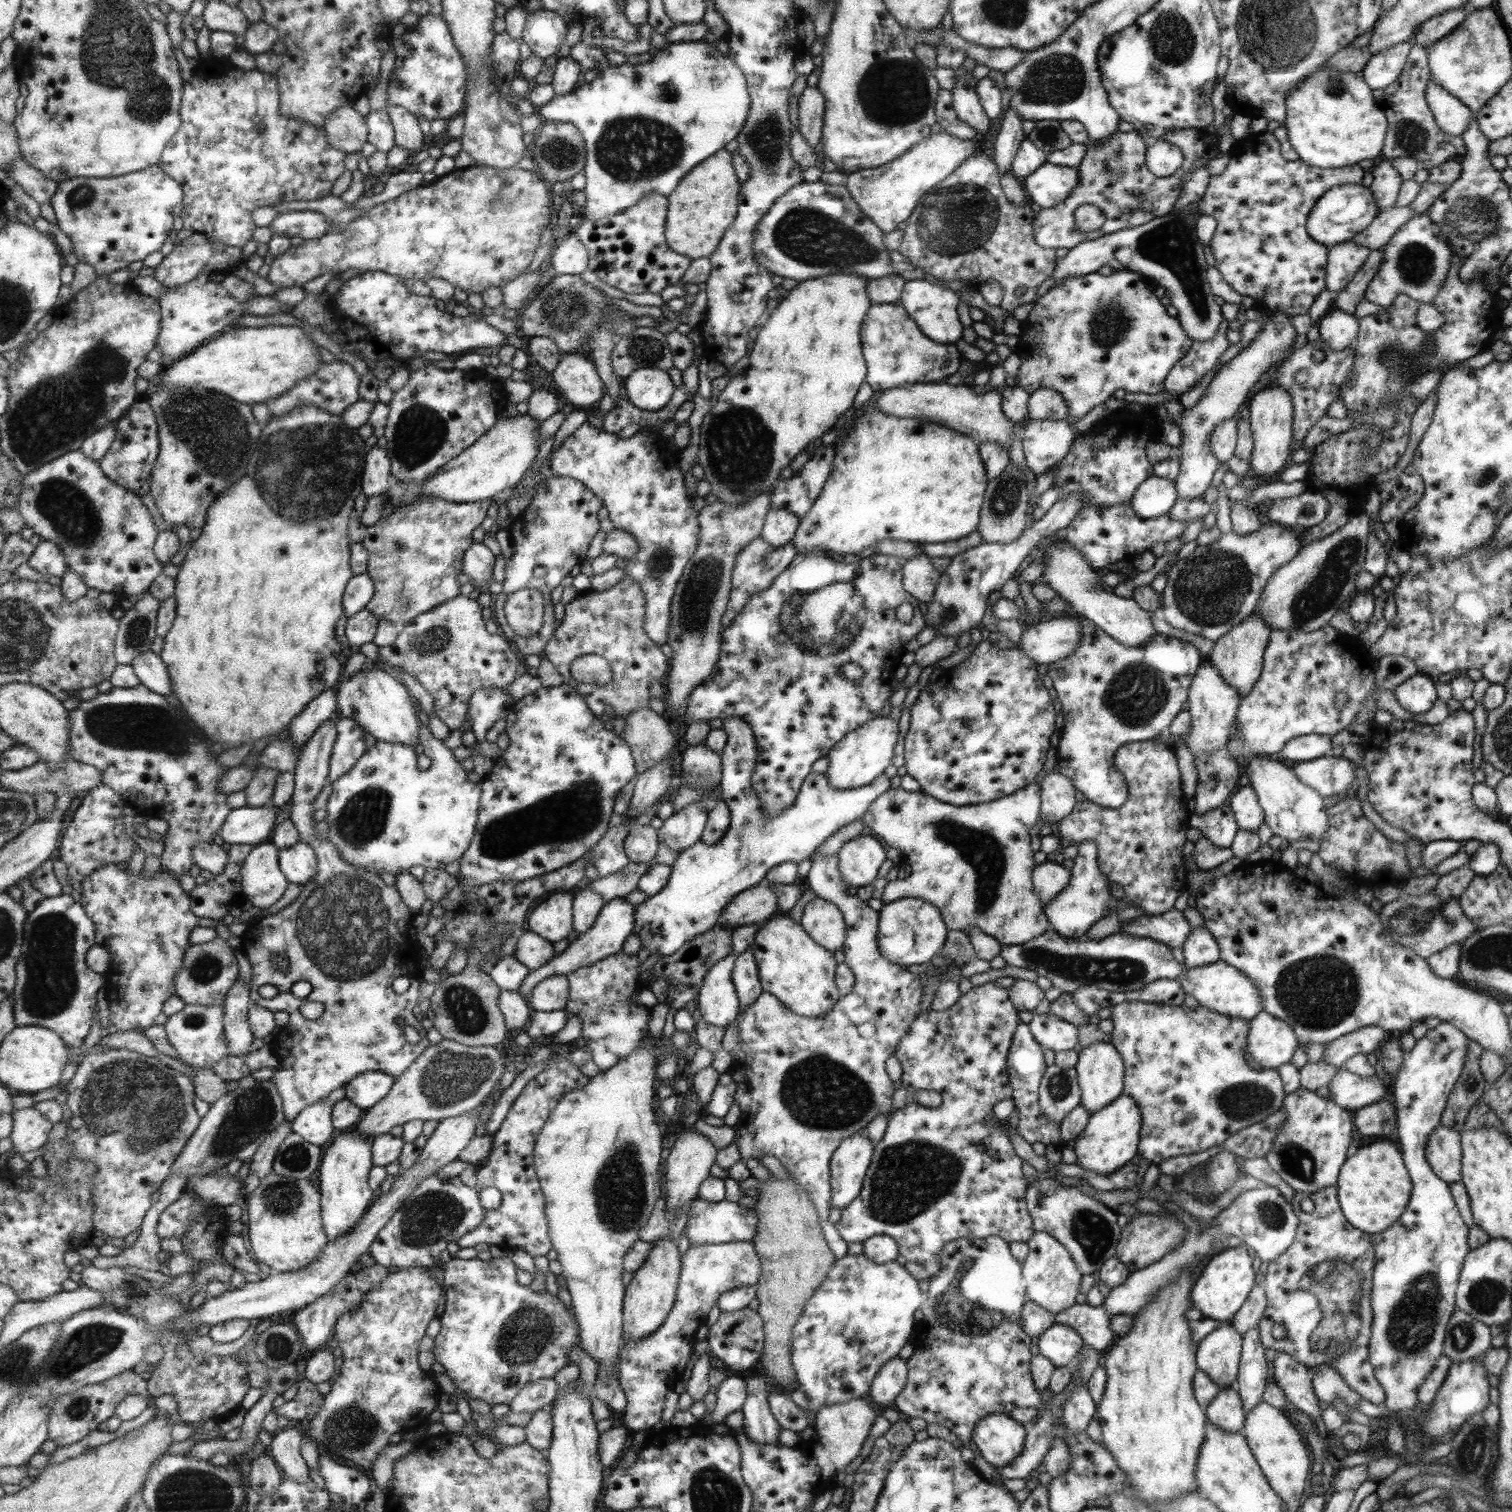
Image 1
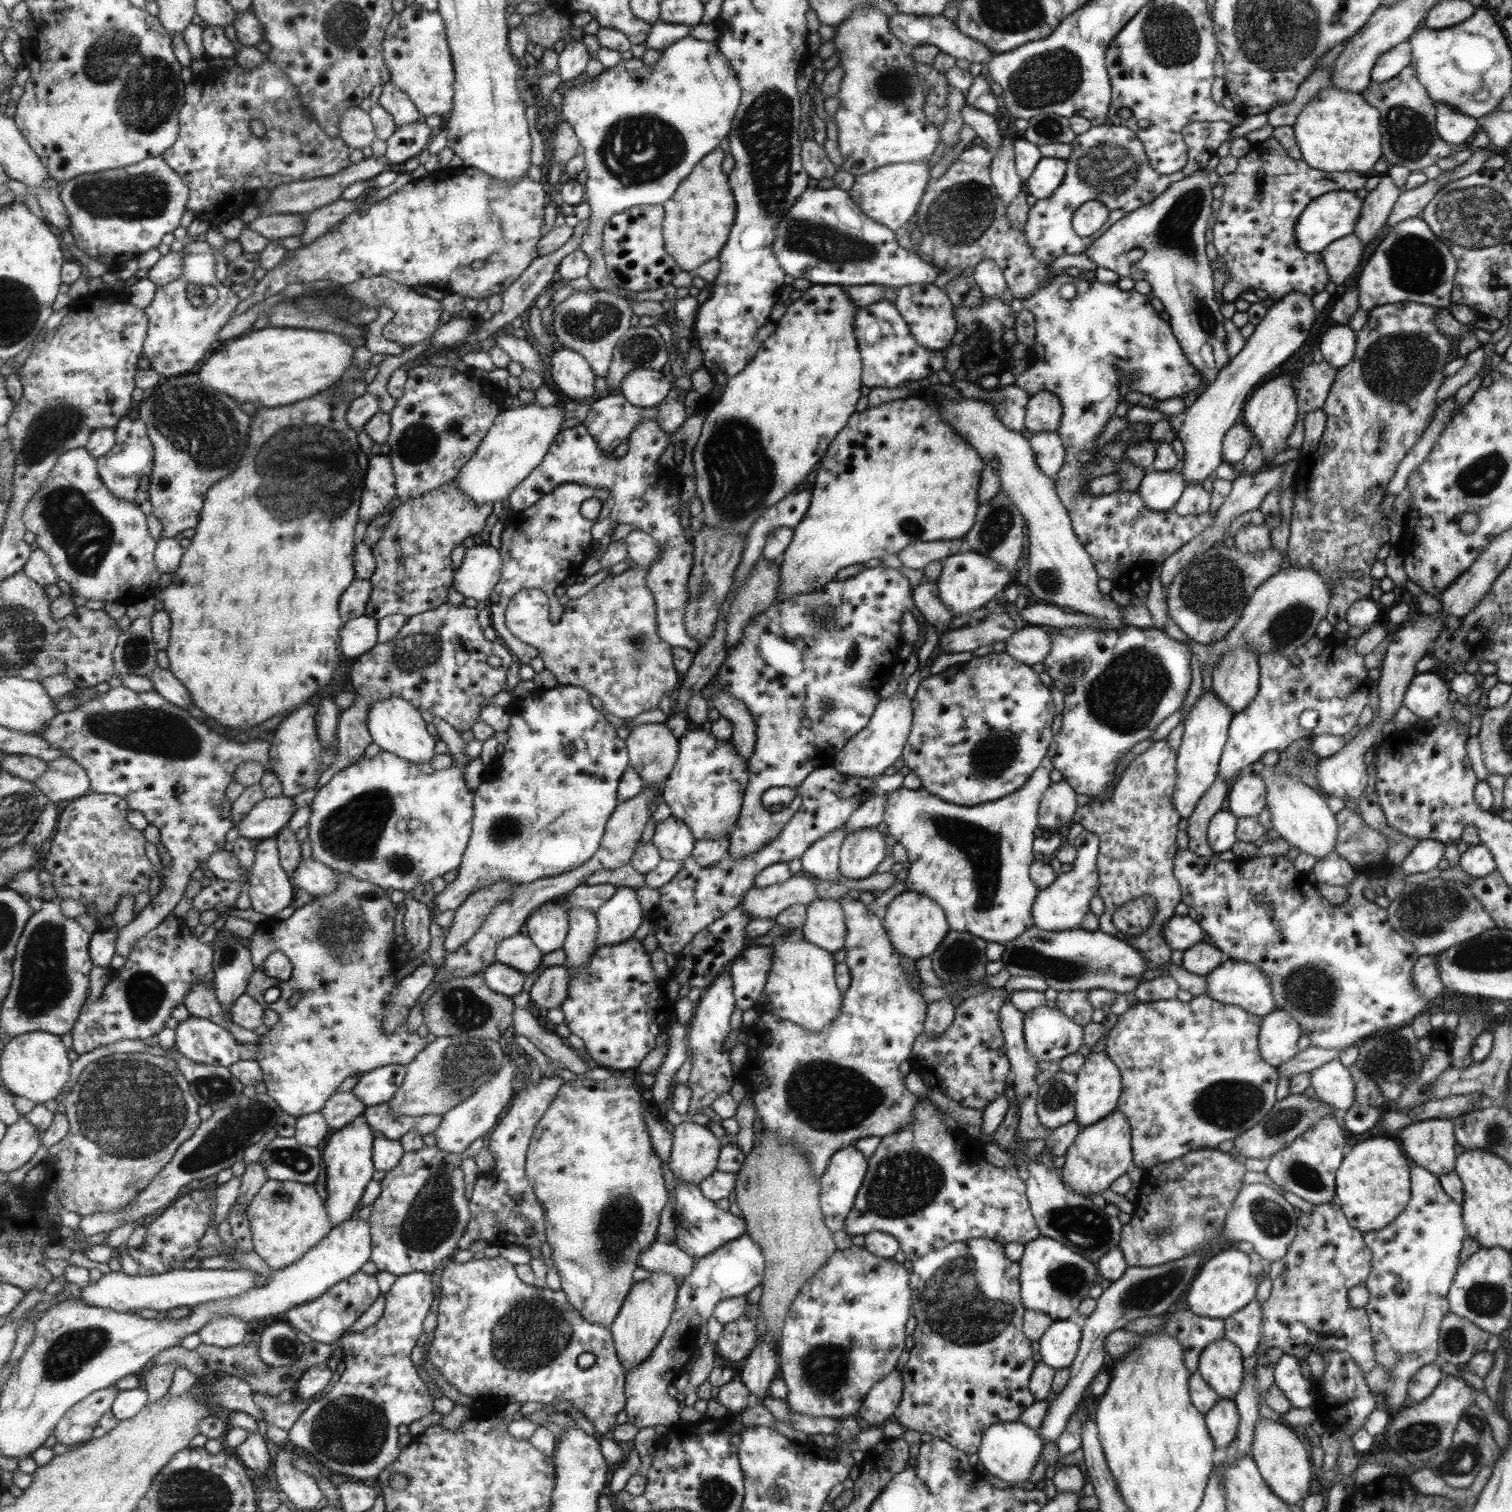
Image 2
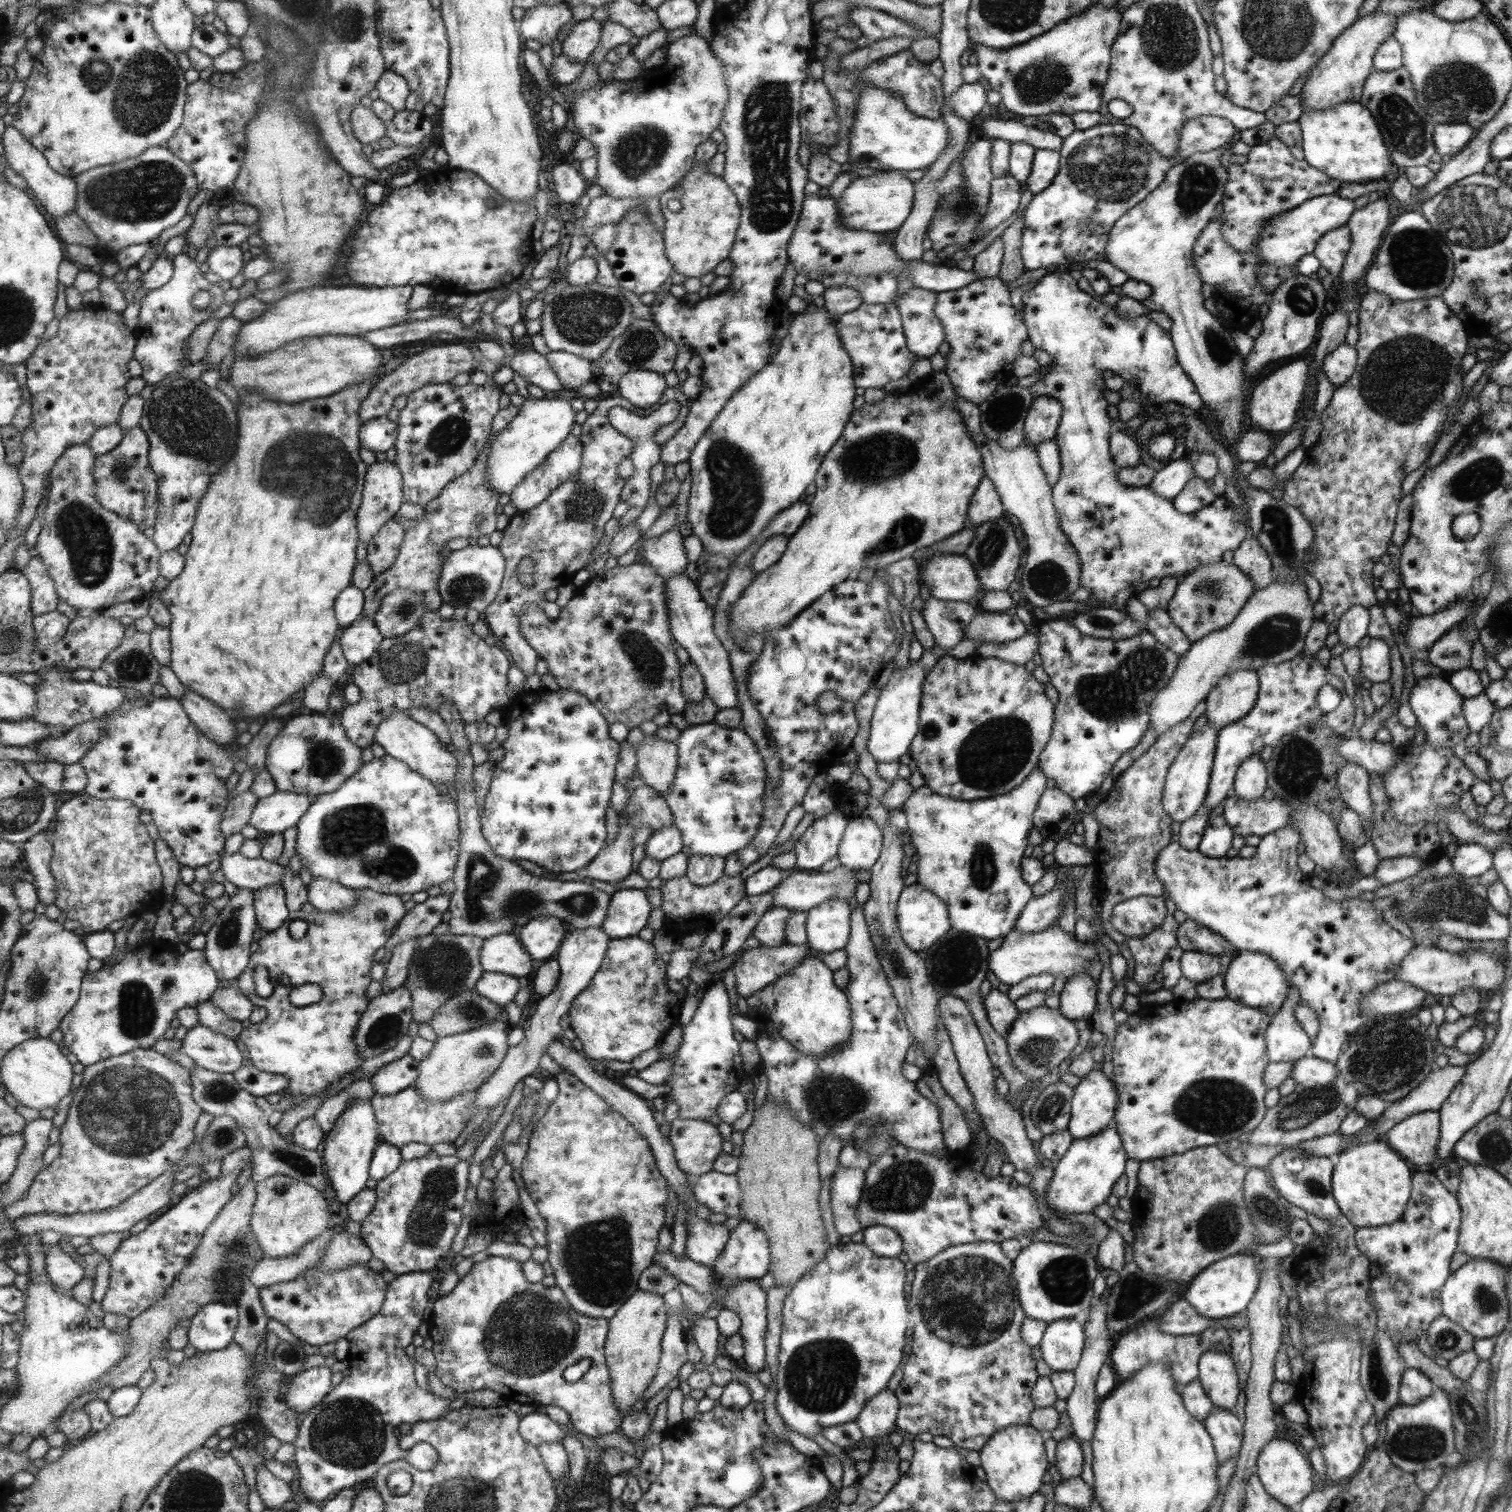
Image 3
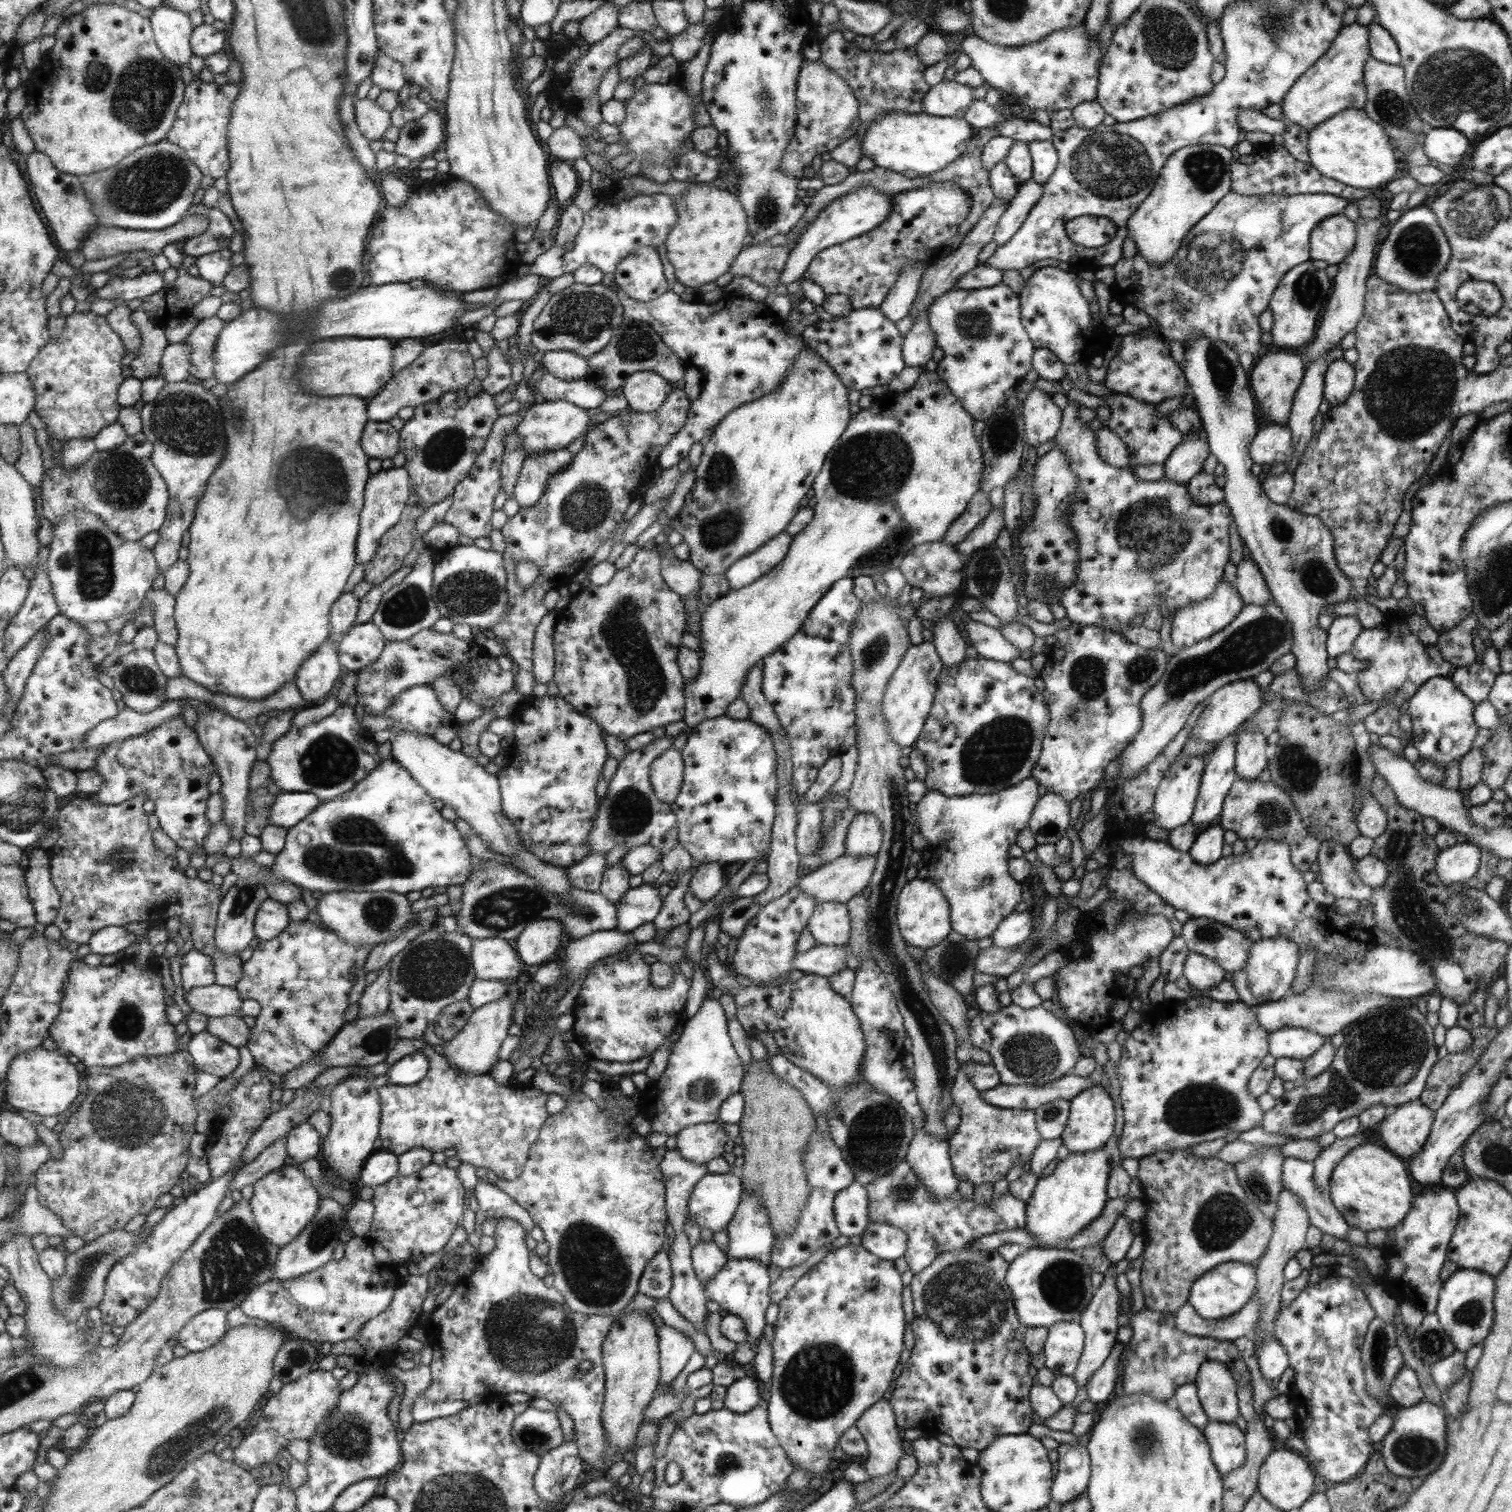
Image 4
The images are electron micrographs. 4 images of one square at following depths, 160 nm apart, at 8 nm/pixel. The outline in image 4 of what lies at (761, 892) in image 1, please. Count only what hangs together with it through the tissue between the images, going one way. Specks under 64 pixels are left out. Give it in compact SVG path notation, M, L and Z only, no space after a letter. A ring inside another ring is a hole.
M843 855L827 864L821 865L811 873L801 876L796 884L799 890L805 894L811 895L818 903L821 902L839 902L847 903L851 897L863 893L869 885L875 868L876 858L856 857Z

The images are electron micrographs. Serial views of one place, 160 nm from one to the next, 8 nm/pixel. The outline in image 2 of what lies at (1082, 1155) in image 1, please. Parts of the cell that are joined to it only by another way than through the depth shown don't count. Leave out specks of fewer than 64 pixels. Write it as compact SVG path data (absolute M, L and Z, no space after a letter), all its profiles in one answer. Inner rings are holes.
M1118 1110L1102 1118L1094 1125L1081 1128L1074 1141L1067 1147L1060 1179L1073 1194L1088 1196L1110 1188L1115 1180L1126 1174L1133 1165L1133 1150L1130 1146L1130 1123Z

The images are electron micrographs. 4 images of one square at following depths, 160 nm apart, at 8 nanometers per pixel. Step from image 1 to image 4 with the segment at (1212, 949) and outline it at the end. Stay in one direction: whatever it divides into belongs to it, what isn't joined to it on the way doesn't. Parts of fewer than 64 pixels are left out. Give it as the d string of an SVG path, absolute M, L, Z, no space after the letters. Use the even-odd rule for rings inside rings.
M1188 952L1182 976L1187 980L1189 987L1201 992L1221 983L1224 980L1225 972L1205 955Z

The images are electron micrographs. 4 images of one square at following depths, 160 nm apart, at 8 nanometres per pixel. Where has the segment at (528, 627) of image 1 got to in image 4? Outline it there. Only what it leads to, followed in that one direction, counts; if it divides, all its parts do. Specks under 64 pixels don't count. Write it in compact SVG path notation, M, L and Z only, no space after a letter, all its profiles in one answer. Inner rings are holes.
M650 543L643 546L636 554L633 562L623 570L617 570L613 579L603 586L589 585L581 589L571 598L569 606L561 611L554 632L554 645L556 648L556 677L554 682L558 686L559 694L570 702L577 710L594 718L603 731L623 741L637 736L640 733L652 733L655 728L669 726L673 722L683 720L686 715L686 678L683 676L679 664L681 638L687 632L688 615L685 613L685 602L681 595L675 593L667 584L662 575L661 548Z

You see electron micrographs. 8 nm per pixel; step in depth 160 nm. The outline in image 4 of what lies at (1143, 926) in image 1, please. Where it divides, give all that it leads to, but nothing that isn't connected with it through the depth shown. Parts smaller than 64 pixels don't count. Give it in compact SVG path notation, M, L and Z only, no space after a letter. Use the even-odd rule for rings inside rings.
M1203 917L1187 919L1179 936L1183 938L1188 952L1205 955L1223 971L1232 974L1246 966L1253 945L1241 932Z

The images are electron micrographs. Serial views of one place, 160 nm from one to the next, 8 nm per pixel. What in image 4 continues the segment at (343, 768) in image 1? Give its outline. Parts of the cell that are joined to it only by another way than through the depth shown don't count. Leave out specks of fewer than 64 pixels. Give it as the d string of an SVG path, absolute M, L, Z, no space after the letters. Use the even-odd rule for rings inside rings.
M432 628L421 630L409 640L387 642L378 661L358 671L358 675L360 681L354 709L361 724L364 716L385 716L398 694L417 685L431 685L443 675L455 681L478 706L488 706L503 692L516 686L516 675L501 670L495 656L489 654L483 645L473 639L463 641L451 632L443 634Z

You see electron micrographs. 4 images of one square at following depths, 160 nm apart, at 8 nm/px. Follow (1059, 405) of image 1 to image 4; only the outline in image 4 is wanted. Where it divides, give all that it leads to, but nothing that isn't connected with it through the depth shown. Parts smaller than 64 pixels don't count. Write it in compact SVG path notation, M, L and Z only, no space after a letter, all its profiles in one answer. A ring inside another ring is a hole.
M1033 388L1026 393L1020 411L1024 422L1026 444L1033 451L1036 447L1052 440L1058 433L1062 410L1049 394Z

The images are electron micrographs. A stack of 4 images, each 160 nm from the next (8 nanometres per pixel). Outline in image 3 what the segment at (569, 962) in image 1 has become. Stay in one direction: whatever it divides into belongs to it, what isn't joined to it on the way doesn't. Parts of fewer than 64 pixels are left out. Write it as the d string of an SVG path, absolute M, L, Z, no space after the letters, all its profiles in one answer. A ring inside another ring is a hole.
M619 889L612 895L608 917L602 928L612 939L637 937L647 927L653 909L645 889Z

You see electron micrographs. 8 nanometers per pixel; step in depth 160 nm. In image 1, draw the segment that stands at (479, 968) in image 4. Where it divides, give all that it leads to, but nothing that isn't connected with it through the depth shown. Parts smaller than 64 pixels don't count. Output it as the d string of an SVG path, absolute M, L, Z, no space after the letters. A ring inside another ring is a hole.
M527 929L517 942L516 949L512 954L521 963L524 963L531 971L537 971L557 956L553 943L547 941L542 935Z

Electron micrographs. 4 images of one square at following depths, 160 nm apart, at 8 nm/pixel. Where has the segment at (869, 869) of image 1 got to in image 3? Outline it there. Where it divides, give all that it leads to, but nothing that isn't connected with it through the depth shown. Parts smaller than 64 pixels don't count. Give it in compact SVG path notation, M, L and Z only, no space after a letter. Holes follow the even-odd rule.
M865 812L849 817L836 856L845 868L867 870L879 858L881 848L882 831Z

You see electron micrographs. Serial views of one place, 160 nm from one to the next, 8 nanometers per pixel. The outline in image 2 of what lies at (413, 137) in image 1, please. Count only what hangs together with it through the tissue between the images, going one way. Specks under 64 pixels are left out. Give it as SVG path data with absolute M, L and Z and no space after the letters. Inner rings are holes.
M393 82L384 84L378 103L394 117L398 127L417 122L419 118L420 112L411 100L410 94Z

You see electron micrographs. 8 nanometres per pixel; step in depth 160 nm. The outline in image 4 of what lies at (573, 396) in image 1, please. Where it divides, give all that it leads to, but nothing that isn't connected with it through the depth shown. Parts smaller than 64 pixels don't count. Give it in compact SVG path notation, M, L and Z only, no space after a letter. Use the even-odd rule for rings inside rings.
M573 351L546 352L541 360L546 369L561 380L585 379L589 372L588 358Z

